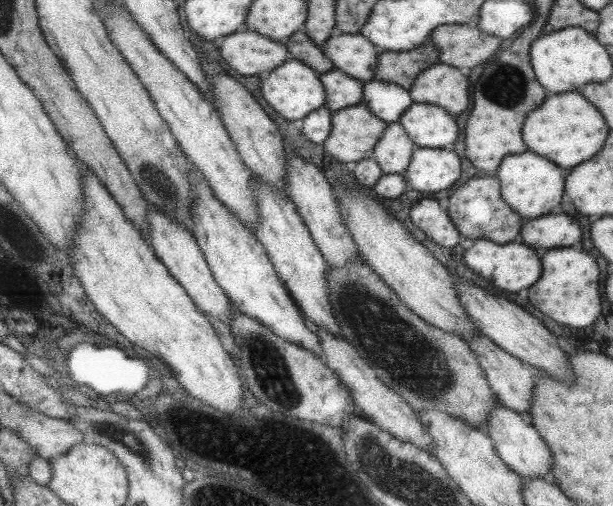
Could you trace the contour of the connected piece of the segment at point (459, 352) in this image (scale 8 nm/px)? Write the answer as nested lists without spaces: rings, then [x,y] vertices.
[[[360,256],[347,261],[342,267],[329,267],[326,271],[326,287],[333,314],[340,326],[341,337],[374,370],[376,377],[384,385],[400,395],[415,411],[435,409],[447,413],[450,417],[461,419],[472,427],[482,427],[498,401],[483,369],[464,339],[428,325],[420,319],[374,274]]]

